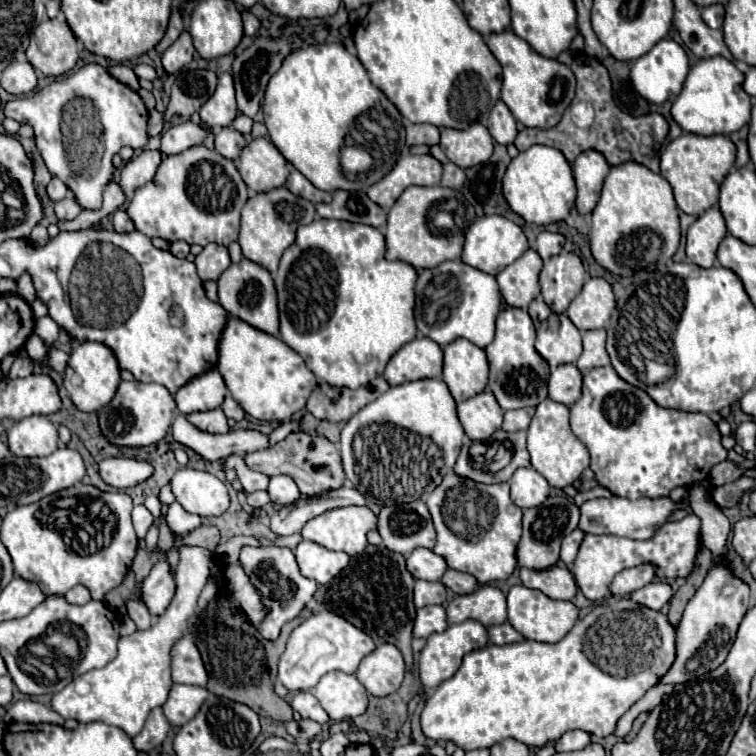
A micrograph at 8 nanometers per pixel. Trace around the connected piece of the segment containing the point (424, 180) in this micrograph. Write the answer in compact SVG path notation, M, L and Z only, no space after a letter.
M404 155L398 159L394 169L378 183L368 187L368 197L378 201L384 209L390 209L402 191L410 185L440 185L442 163L432 155Z

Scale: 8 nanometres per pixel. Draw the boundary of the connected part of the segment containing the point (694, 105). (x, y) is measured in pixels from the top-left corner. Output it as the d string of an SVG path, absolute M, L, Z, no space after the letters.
M724 57L700 59L688 73L678 99L672 103L674 121L688 133L696 135L730 135L750 121L750 95L742 89L744 73Z

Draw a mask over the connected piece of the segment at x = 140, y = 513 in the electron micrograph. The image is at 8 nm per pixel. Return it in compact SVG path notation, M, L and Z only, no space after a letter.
M136 505L132 509L132 523L134 523L134 529L136 529L138 539L144 539L146 533L148 533L148 529L154 523L154 517L152 517L152 513L144 505Z

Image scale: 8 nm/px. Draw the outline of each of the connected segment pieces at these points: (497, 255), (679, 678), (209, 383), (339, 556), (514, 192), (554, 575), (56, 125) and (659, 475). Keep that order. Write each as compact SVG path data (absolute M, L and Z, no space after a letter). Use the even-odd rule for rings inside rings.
M484 215L478 221L474 221L466 233L462 261L484 273L498 275L506 265L514 263L526 249L528 249L528 239L516 223L512 223L502 215Z
M718 563L710 569L710 573L706 575L704 583L700 585L700 589L696 591L696 595L688 601L684 615L676 627L678 639L676 639L676 661L670 667L670 671L662 677L662 683L684 683L696 677L702 677L704 673L716 669L718 665L724 663L738 625L742 621L742 617L746 615L750 607L750 589L744 581L732 577L732 573L728 571L726 563Z
M210 369L194 379L190 379L178 393L174 395L180 413L196 413L210 411L222 405L226 395L226 385L222 375L216 369Z
M302 541L294 549L294 555L302 575L318 583L328 583L330 579L334 579L348 565L350 559L342 551L330 551L312 541Z
M532 145L512 159L502 181L502 191L510 209L534 225L548 225L566 219L576 201L576 183L570 163L558 149L546 145Z
M550 567L544 571L536 571L536 569L520 569L520 579L526 587L530 589L538 589L544 595L552 597L552 599L572 599L578 591L574 573L566 567Z
M88 63L80 67L76 73L54 81L42 89L38 89L32 95L16 97L8 101L2 107L4 115L10 119L16 119L20 123L28 123L34 129L34 141L36 147L48 167L48 171L64 181L64 185L74 193L76 201L84 209L100 209L102 205L102 191L114 177L114 165L112 157L130 143L148 143L148 111L144 101L136 91L132 91L128 85L114 79L102 65Z
M598 367L592 369L590 373L584 375L584 387L582 387L582 397L570 407L570 427L574 431L574 435L586 445L588 453L590 453L590 469L594 471L594 479L606 487L608 491L612 491L618 497L626 497L626 499L640 499L640 497L650 497L650 499L658 499L658 497L668 497L670 491L674 487L690 487L694 483L700 483L704 479L708 479L710 469L720 463L726 461L726 449L720 443L720 431L716 427L716 423L706 415L706 413L688 413L688 411L680 411L680 409L664 409L660 405L656 405L656 401L644 391L638 389L630 383L626 383L622 377L618 377L618 373L614 371L614 367Z

